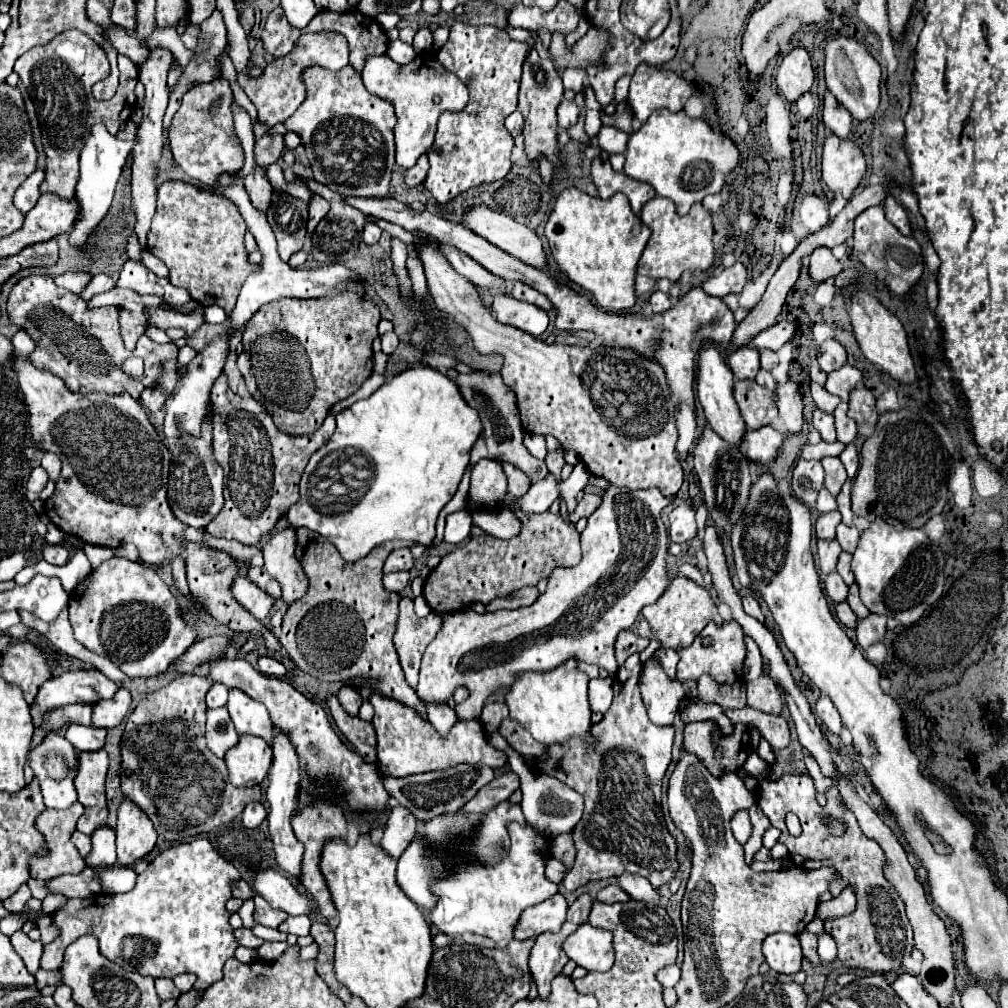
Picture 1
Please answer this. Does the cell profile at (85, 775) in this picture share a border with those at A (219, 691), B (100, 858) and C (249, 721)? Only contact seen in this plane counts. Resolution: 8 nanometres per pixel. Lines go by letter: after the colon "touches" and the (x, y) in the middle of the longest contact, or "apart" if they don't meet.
A: apart
B: touches (98, 828)
C: apart

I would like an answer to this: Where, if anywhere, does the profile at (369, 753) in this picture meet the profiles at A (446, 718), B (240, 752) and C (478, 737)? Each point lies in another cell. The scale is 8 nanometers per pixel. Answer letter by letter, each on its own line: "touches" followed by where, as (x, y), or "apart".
A: apart
B: apart
C: touches (376, 743)

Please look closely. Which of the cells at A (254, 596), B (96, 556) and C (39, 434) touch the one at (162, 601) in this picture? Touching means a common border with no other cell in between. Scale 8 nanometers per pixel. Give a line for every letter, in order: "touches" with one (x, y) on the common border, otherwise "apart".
A: apart
B: touches (103, 562)
C: touches (146, 563)

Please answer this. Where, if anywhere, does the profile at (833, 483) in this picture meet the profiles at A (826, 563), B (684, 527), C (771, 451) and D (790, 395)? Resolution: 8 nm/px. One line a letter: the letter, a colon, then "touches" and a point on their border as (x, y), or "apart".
A: apart
B: apart
C: apart
D: apart

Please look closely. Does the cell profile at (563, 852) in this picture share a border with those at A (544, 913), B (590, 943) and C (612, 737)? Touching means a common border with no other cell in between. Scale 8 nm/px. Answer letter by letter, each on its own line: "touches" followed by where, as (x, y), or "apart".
A: apart
B: apart
C: touches (575, 852)

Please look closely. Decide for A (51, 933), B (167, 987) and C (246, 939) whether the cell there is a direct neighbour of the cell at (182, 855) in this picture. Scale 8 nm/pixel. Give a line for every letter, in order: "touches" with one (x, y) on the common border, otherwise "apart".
A: touches (58, 935)
B: touches (164, 976)
C: touches (236, 938)

